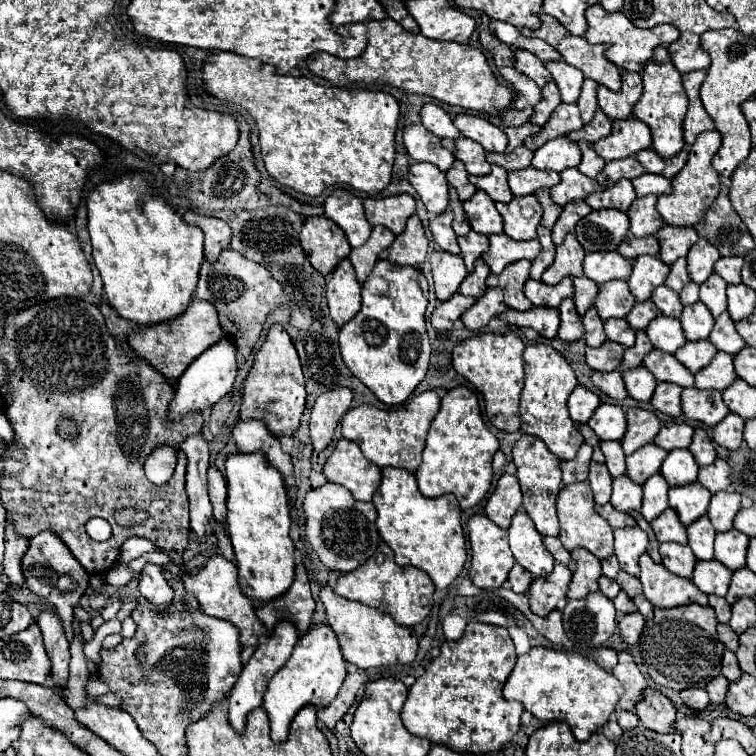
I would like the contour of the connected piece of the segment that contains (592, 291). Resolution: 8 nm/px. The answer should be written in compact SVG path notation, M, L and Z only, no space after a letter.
M585 276L573 278L573 286L575 286L573 300L575 300L577 312L579 312L579 316L583 316L587 312L587 308L593 306L593 302L599 294L599 286L595 282L591 282L589 278L585 278Z

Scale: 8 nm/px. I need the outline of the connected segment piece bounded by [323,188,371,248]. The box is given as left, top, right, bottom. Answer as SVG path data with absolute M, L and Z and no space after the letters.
M335 188L323 206L325 206L325 216L331 218L345 232L353 248L367 242L371 234L371 224L365 218L363 202L359 196L351 194L345 188Z

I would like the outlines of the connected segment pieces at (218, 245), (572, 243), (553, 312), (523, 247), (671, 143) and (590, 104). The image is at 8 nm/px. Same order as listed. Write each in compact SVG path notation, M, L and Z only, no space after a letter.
M187 210L183 216L189 224L195 224L205 234L205 258L215 260L221 250L229 248L231 240L231 228L225 220L213 218L213 216L201 216L195 210Z
M567 234L563 244L557 246L557 256L555 262L547 268L543 274L545 284L559 284L565 276L581 276L583 274L583 258L585 250L577 242L573 234Z
M535 306L531 310L519 312L519 310L505 310L501 314L501 320L507 320L513 326L529 326L537 330L545 338L555 338L559 330L559 310L547 308L547 306Z
M493 234L489 236L489 250L483 254L483 260L491 268L493 274L501 272L507 264L517 260L533 260L541 252L539 240L525 240L517 242L507 234Z
M659 46L653 52L653 58L647 62L643 72L643 96L633 108L633 116L643 120L651 128L653 136L653 148L659 156L671 158L675 156L683 146L683 118L687 112L687 94L683 88L681 74L675 70L671 54L665 46Z
M585 80L583 82L583 88L581 88L581 96L577 100L577 106L581 110L581 120L583 124L591 122L595 112L597 112L597 82L595 80Z

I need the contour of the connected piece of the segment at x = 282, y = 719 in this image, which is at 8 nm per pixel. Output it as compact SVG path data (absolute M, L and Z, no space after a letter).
M324 623L307 630L307 634L303 634L295 644L295 650L287 660L287 664L269 680L263 698L263 708L267 710L271 720L271 738L275 742L287 738L289 724L299 708L307 704L315 704L317 708L327 706L337 696L345 680L345 674L347 674L345 658L341 654L341 646L332 628Z

